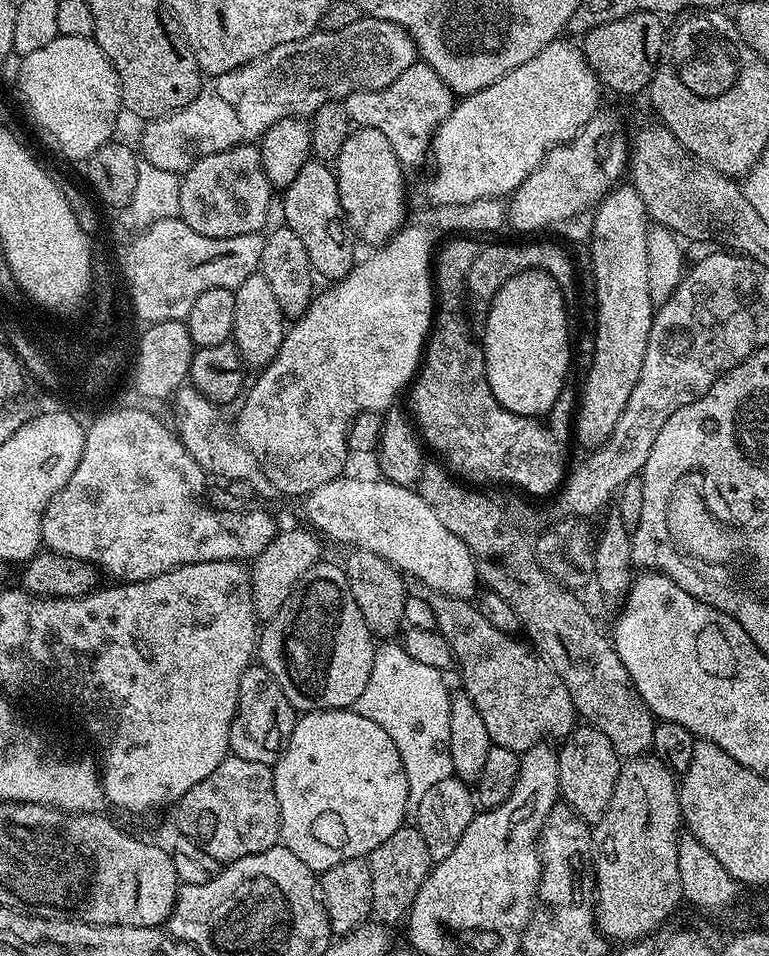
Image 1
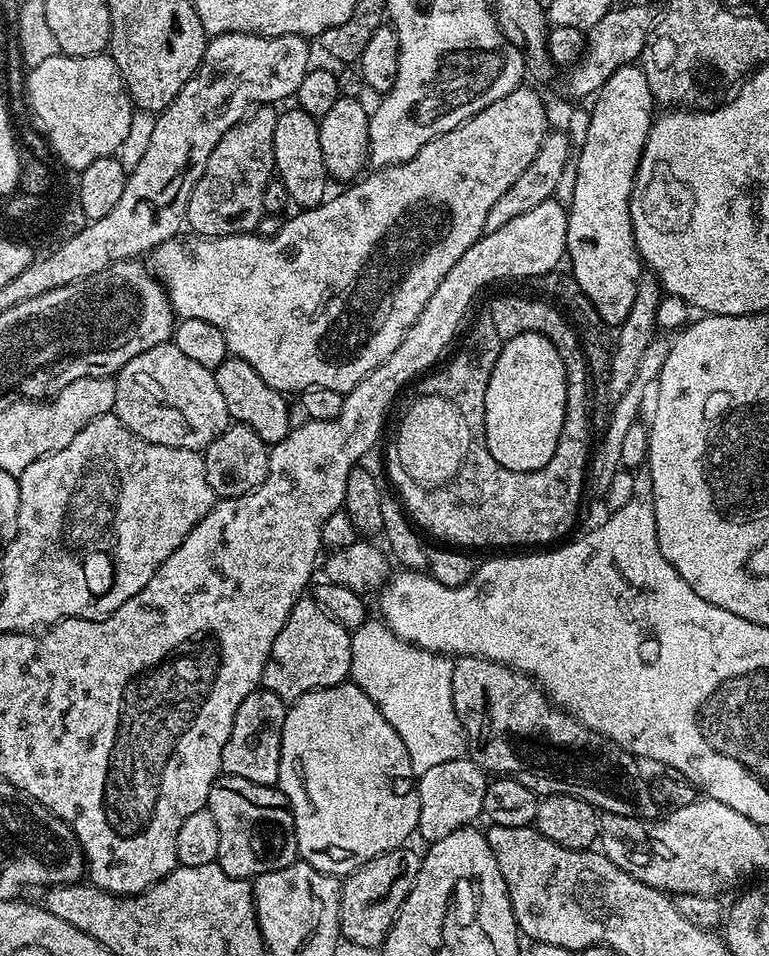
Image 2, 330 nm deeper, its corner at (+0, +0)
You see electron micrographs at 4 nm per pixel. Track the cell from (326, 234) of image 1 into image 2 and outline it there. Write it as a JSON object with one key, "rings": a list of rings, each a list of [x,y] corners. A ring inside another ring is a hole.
{"rings":[[[299,106],[281,111],[274,126],[275,175],[288,191],[288,199],[297,209],[316,208],[329,195],[330,177],[322,162],[322,145],[318,143],[320,125],[317,117],[306,114]],[[328,192],[328,193],[327,193]],[[297,204],[297,205],[296,205]]]}

